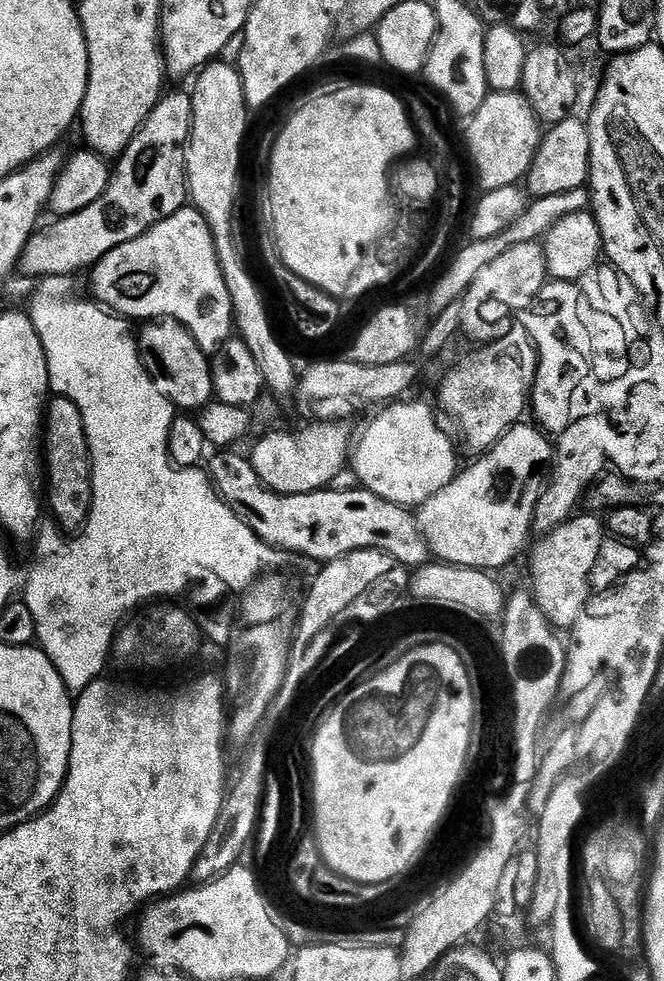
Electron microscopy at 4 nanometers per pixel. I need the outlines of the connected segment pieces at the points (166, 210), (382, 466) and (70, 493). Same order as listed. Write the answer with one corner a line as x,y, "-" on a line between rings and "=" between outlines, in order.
187,91
170,92
161,95
152,113
144,119
144,125
128,143
128,149
115,161
104,193
94,202
90,202
86,210
59,217
55,221
57,224
52,224
49,228
41,227
33,232
20,254
18,263
20,272
22,270
28,276
43,278
69,276
76,274
79,268
91,269
110,250
146,234
158,221
165,220
179,208
185,207
189,193
185,183
184,152
192,122
191,95
=
416,400
404,403
392,402
381,407
384,409
361,430
356,449
350,452
350,468
360,479
357,480
359,487
386,502
416,510
428,499
436,499
436,495
457,476
457,445
441,428
431,403
419,404
=
55,395
46,404
44,419
44,468
46,471
46,508
52,511
51,519
65,533
76,534
88,520
88,512
92,509
92,465
88,454
88,439
85,436
85,426
81,411
74,402
65,396

